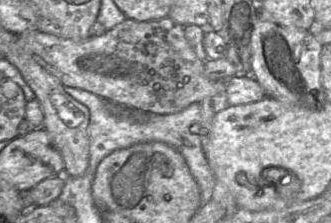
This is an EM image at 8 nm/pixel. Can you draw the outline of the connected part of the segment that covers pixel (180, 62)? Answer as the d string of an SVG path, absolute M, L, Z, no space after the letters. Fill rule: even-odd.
M169 17L155 21L126 19L102 35L90 36L82 41L60 38L39 30L20 34L19 41L25 52L64 86L86 90L122 106L155 114L174 114L215 93L215 81L206 76L205 62L197 57L188 44L184 26Z

